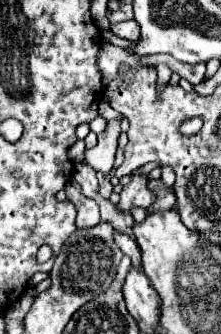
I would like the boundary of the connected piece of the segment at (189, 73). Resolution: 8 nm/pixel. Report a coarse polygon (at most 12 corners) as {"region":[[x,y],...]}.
{"region":[[173,57],[163,59],[193,85],[205,79],[205,63],[187,65]]}

